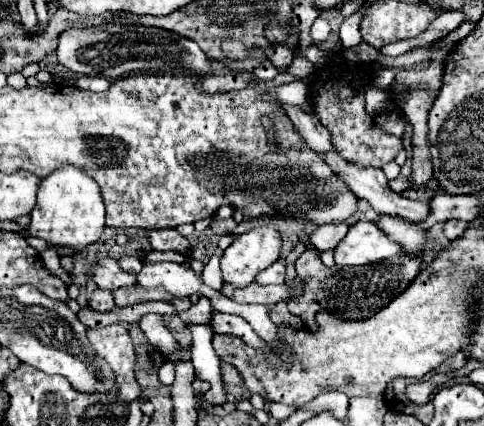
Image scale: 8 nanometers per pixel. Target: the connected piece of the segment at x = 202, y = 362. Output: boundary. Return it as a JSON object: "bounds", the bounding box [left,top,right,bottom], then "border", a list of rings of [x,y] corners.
{"bounds":[186,323,226,403],"border":[[[186,323],[194,341],[192,341],[192,363],[196,375],[212,385],[204,399],[210,403],[226,403],[226,391],[222,389],[222,373],[220,373],[220,359],[212,349],[212,327],[208,325],[192,325]]]}

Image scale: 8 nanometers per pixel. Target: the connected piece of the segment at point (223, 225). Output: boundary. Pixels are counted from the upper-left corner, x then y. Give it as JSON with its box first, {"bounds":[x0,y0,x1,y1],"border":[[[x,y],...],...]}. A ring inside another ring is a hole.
{"bounds":[210,217,238,235],"border":[[[230,217],[230,219],[212,219],[212,223],[210,223],[210,229],[216,233],[216,235],[230,235],[230,233],[234,233],[234,227],[236,227],[238,223]]]}

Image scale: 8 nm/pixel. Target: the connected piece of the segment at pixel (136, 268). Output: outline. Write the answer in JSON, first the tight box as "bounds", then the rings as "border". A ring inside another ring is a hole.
{"bounds":[118,255,142,273],"border":[[[124,255],[124,257],[120,257],[118,265],[126,273],[140,273],[140,269],[142,269],[142,261],[136,255]]]}

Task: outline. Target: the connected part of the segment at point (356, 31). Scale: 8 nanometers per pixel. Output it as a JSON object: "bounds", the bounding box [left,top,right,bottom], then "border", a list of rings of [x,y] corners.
{"bounds":[340,7,368,47],"border":[[[360,7],[356,13],[352,13],[350,17],[344,19],[342,27],[340,27],[340,41],[342,41],[342,47],[354,47],[354,45],[360,45],[362,43],[362,37],[360,37],[360,21],[364,17],[364,13],[368,11],[368,7]]]}

